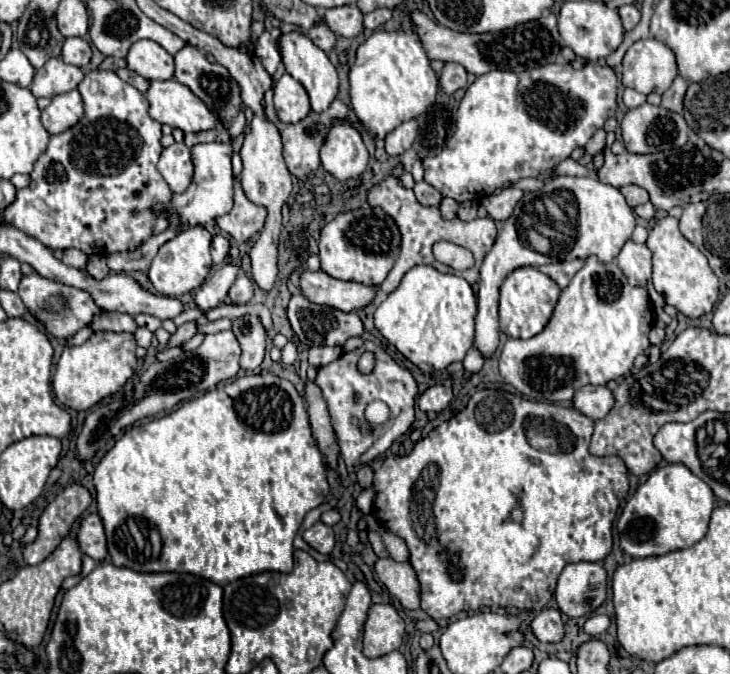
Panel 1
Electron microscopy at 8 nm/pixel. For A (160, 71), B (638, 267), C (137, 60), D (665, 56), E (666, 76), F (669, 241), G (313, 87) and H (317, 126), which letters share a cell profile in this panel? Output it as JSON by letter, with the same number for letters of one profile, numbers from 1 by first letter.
{"A":1,"B":2,"C":1,"D":3,"E":3,"F":4,"G":5,"H":6}

